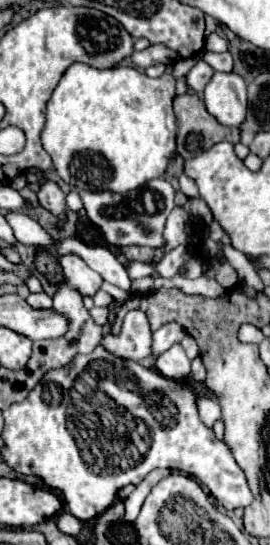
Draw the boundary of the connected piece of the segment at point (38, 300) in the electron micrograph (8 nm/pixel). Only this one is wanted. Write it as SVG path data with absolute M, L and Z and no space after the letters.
M45 292L29 294L27 302L29 302L33 308L51 308L51 296L49 296L49 294L45 294Z

